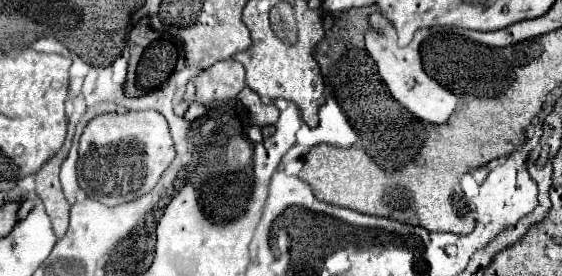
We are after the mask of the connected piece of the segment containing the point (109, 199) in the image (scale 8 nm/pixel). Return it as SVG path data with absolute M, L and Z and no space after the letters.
M155 109L103 113L93 117L79 139L79 187L103 205L119 205L149 193L175 159L175 147L165 117Z

